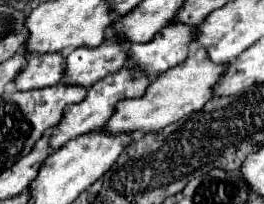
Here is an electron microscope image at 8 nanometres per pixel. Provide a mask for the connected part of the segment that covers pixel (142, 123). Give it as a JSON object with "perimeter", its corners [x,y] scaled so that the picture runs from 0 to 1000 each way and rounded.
{"perimeter":[[[765,240],[727,250],[697,309],[636,338],[629,358],[598,368],[553,436],[553,466],[515,475],[515,485],[470,485],[455,505],[439,505],[424,574],[409,583],[409,603],[386,623],[394,652],[439,662],[439,652],[508,652],[508,642],[545,642],[545,652],[591,652],[606,632],[621,632],[644,603],[682,593],[689,574],[758,544],[758,525],[773,525],[780,495],[803,485],[803,407],[818,407],[833,387],[833,368],[848,358],[856,319],[818,319],[795,309],[788,260],[773,260]]]}

